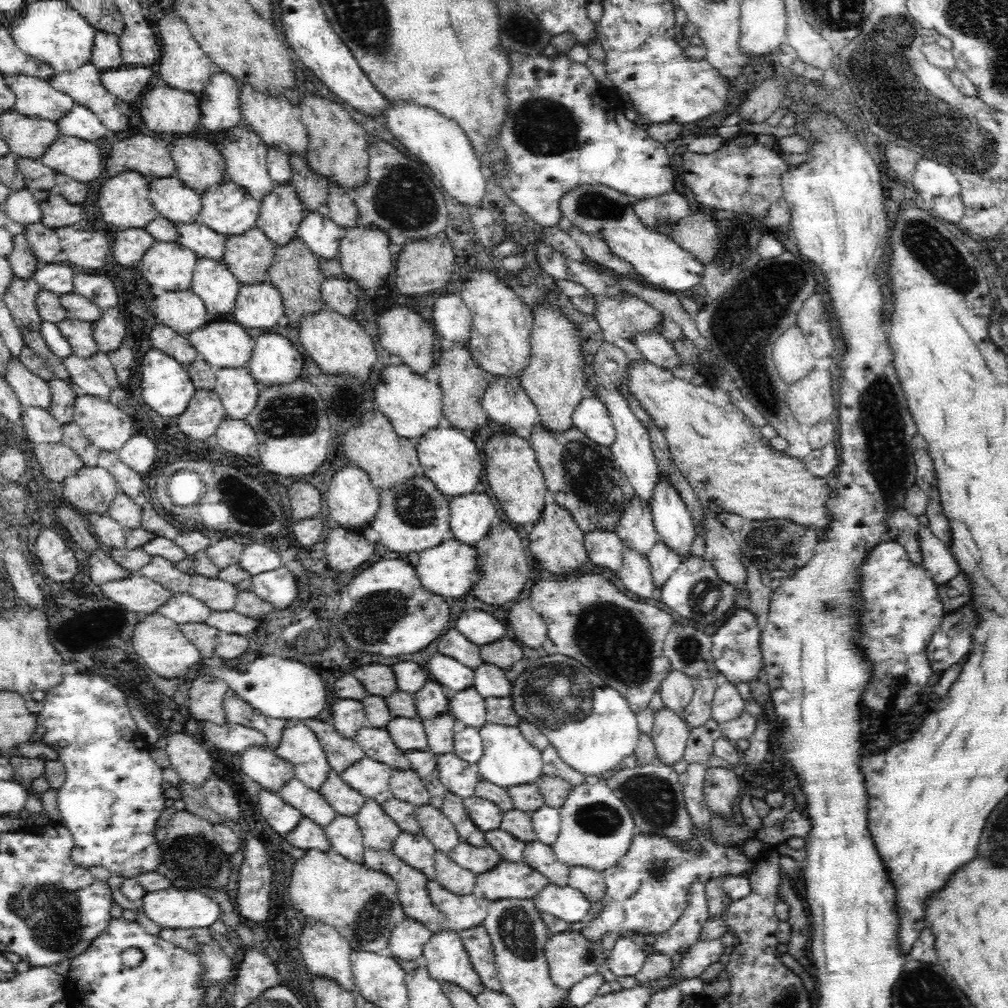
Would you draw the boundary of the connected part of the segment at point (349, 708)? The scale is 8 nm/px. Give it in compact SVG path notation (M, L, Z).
M337 698L332 704L332 720L333 727L345 737L354 738L354 734L368 726L369 722L364 712L364 705L360 700L352 700L351 698Z

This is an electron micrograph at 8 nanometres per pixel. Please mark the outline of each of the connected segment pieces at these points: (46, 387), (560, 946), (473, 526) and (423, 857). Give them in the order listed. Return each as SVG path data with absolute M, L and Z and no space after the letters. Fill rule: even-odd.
M11 356L4 377L15 390L24 408L33 406L49 410L52 404L52 391L48 381L30 372L19 358Z
M564 930L551 934L545 946L546 960L550 970L552 983L558 988L570 990L584 978L601 971L601 965L608 958L602 949L600 940L588 940L582 931Z
M484 488L469 493L467 496L456 496L450 499L450 531L453 538L466 544L476 546L488 535L492 524L498 518L492 497Z
M400 832L392 851L412 868L420 869L429 880L436 880L434 856L437 850L422 832L418 834Z

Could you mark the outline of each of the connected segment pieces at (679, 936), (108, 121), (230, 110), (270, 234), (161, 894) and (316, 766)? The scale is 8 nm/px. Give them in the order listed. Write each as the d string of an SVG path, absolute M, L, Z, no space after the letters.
M696 879L688 887L686 908L682 916L664 934L655 935L656 941L653 944L655 952L665 954L668 958L676 954L684 956L692 945L700 941L702 926L710 914L704 884L705 881Z
M90 62L68 72L54 72L48 82L74 99L75 104L92 110L112 132L122 132L130 122L130 106L108 93L101 82L101 71Z
M225 72L214 73L201 94L202 126L220 132L243 123L240 110L241 88L239 83Z
M291 181L274 184L260 202L256 226L275 244L281 246L297 238L296 232L304 218L304 207Z
M174 885L158 892L147 892L142 898L142 906L145 916L152 922L156 922L160 928L206 928L220 918L220 906L210 895L200 892L200 890L174 887Z
M286 720L280 744L274 751L294 765L295 777L308 788L318 791L331 770L318 737L303 721Z

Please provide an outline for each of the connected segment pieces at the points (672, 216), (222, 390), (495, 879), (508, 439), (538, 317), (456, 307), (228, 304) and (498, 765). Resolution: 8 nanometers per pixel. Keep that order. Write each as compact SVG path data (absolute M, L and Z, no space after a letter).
M674 190L670 194L660 194L652 198L634 200L633 208L640 222L652 231L656 231L658 221L676 224L688 213L686 198Z
M220 368L216 378L214 391L221 398L226 418L245 420L256 406L260 389L249 369Z
M500 860L488 872L476 875L473 895L491 901L502 898L535 898L548 878L521 861Z
M514 431L504 434L494 434L486 446L483 456L486 456L486 478L484 484L490 484L490 489L498 504L502 507L512 524L523 526L536 524L548 502L551 494L545 485L543 472L536 460L534 449L529 443L527 434L516 436Z
M543 303L532 306L531 311L531 334L528 365L520 372L520 382L522 388L527 392L530 400L536 405L539 414L539 423L544 425L550 432L564 432L565 429L573 427L572 414L576 410L576 405L584 397L583 388L586 386L584 376L584 359L582 351L582 340L579 332L571 320L564 316L559 308L550 303Z
M444 294L434 304L434 329L438 341L469 344L472 313L460 294Z
M198 257L191 291L203 300L206 310L215 313L217 317L232 313L236 306L238 288L239 280L223 260Z
M487 722L482 728L479 728L479 733L483 740L483 755L477 762L479 779L505 789L538 781L543 774L541 752L524 738L518 726Z

